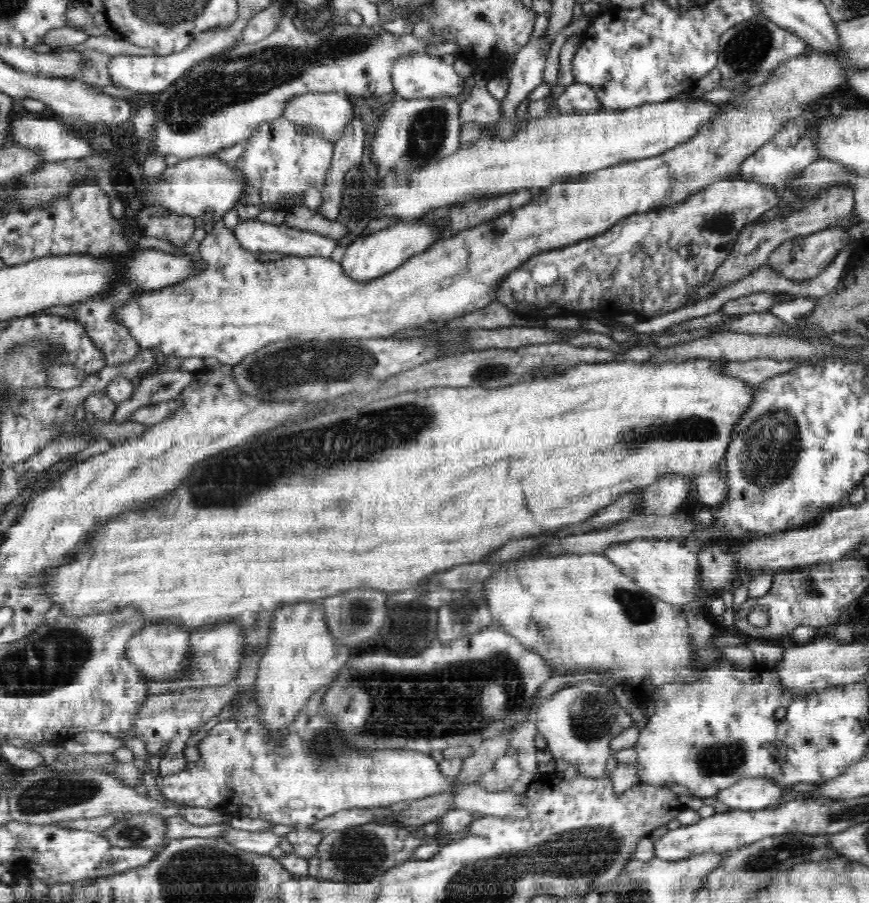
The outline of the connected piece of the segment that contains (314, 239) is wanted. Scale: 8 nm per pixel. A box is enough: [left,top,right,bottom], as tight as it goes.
[232,219,338,259]

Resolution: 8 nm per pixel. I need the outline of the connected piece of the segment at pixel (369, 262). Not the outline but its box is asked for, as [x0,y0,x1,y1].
[340,218,452,281]

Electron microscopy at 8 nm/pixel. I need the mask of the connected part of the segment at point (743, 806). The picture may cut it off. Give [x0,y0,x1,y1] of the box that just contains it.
[716,778,783,810]

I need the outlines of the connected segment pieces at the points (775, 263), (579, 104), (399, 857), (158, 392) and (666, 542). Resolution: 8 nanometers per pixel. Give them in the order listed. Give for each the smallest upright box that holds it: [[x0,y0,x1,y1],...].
[[768,228,851,282],[554,83,602,113],[308,821,426,883],[111,368,192,423],[603,536,704,605]]

